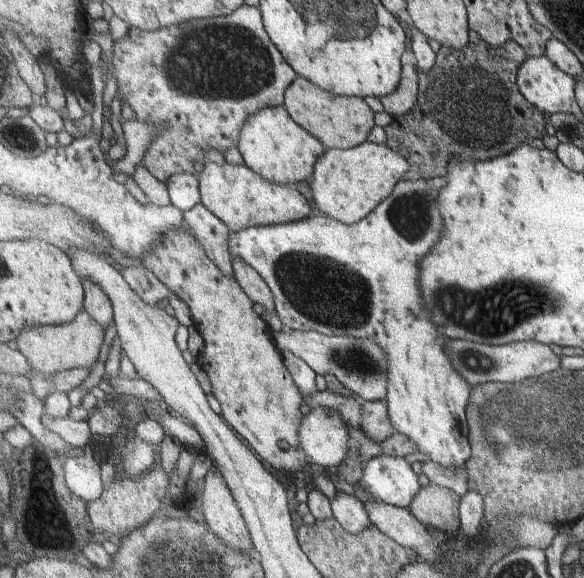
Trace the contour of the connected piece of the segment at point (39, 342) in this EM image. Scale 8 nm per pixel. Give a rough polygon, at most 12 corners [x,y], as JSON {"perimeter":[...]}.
{"perimeter":[[84,308],[75,321],[25,329],[18,350],[29,390],[45,401],[51,375],[93,367],[104,329]]}

